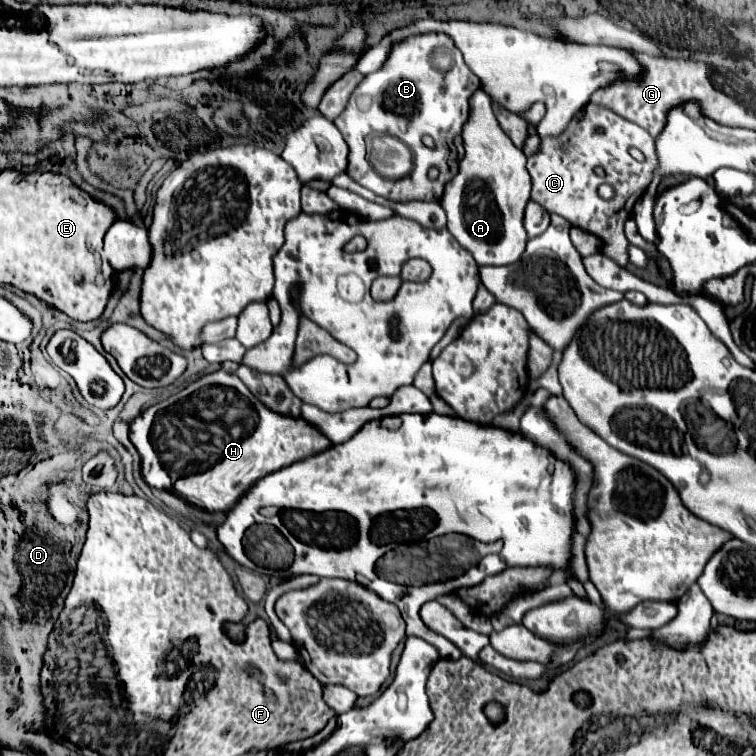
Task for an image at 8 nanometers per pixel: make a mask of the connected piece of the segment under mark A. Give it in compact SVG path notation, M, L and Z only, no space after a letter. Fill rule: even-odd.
M477 89L469 107L469 121L463 127L465 155L441 199L447 211L447 229L461 247L471 251L479 265L513 265L521 259L529 241L523 227L523 213L531 191L531 177L525 167L527 157L499 127L489 95Z

